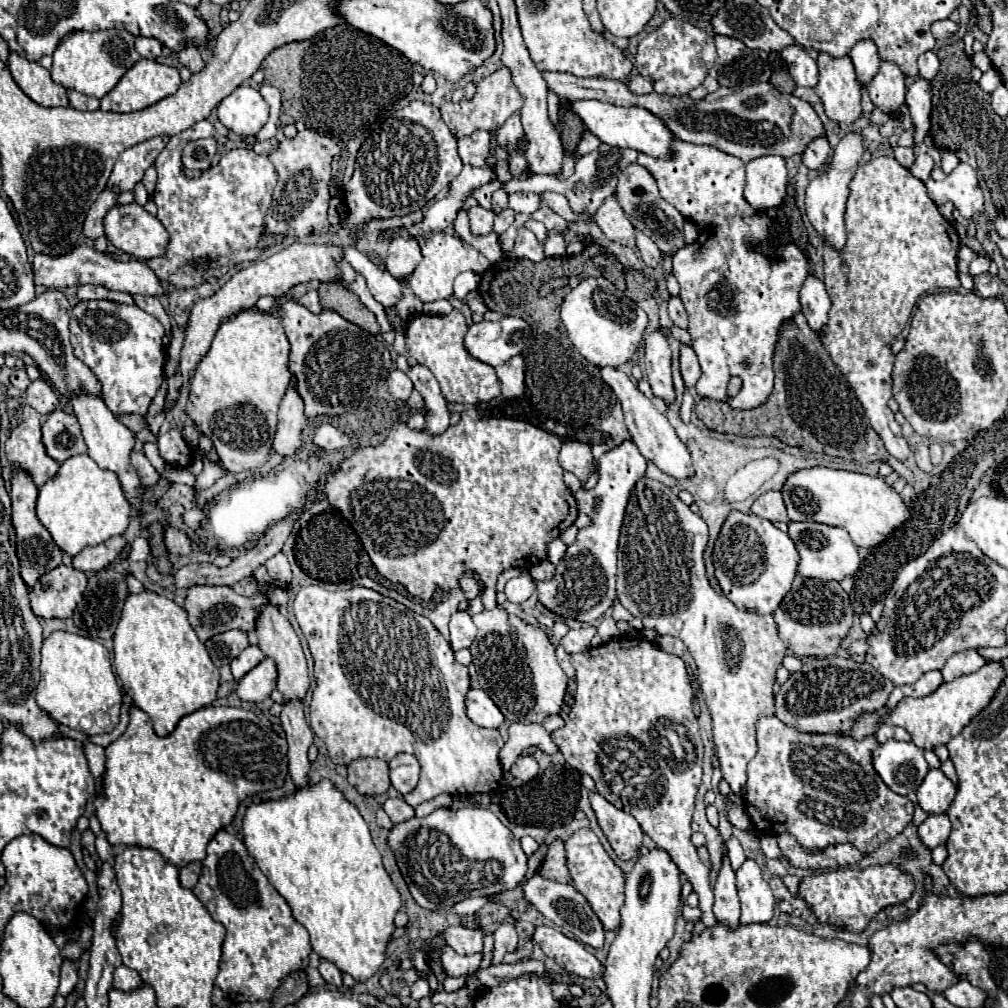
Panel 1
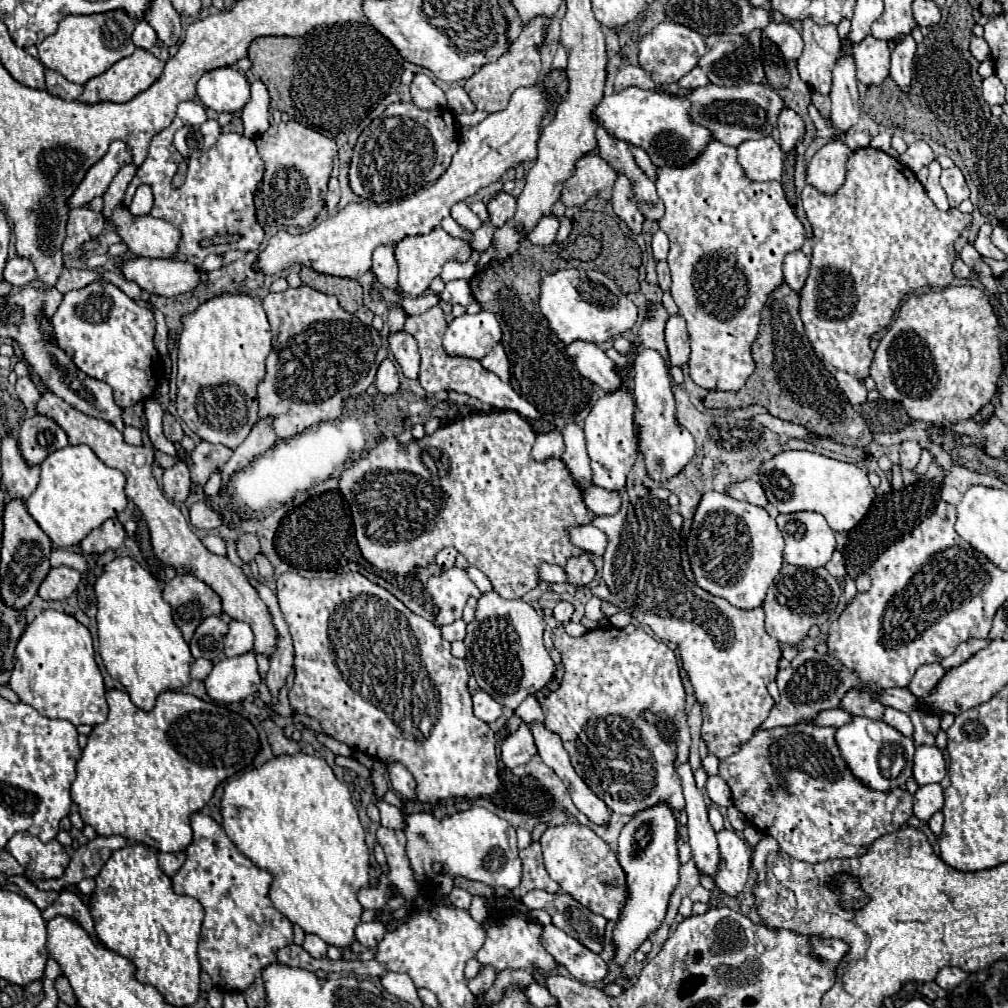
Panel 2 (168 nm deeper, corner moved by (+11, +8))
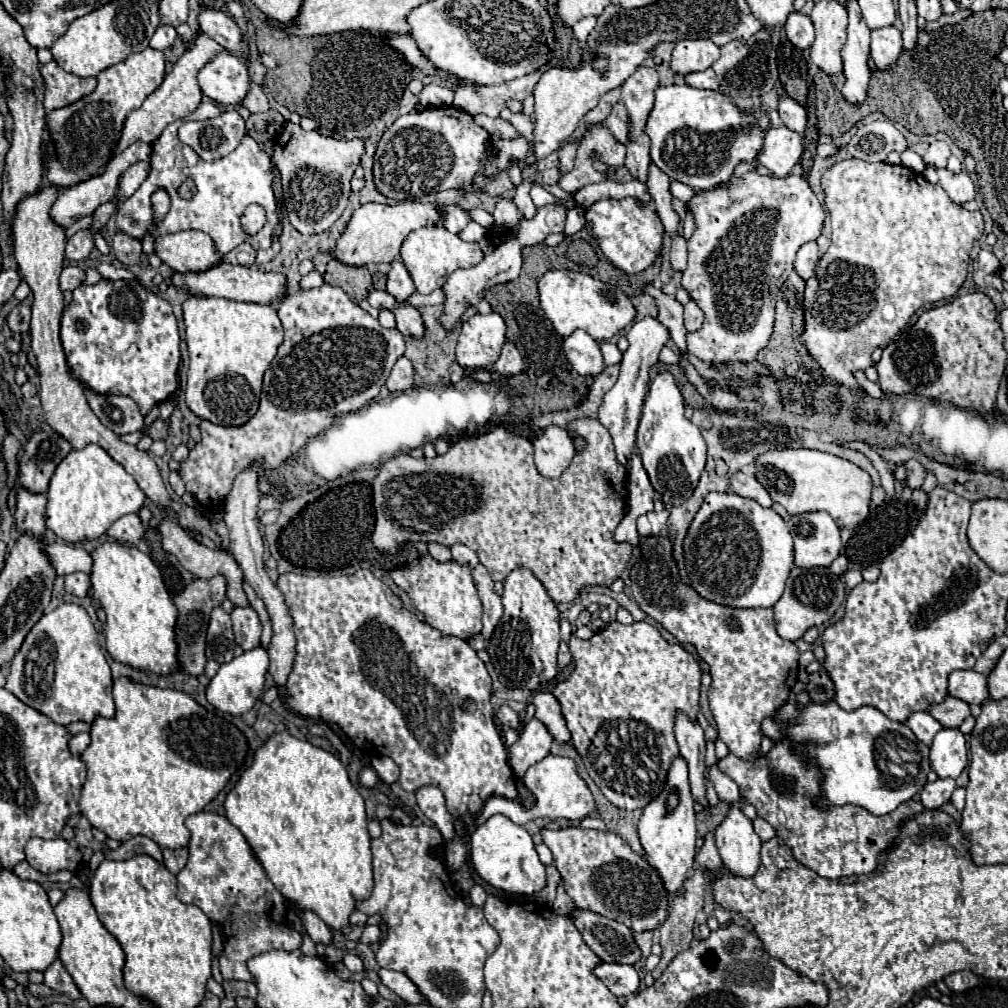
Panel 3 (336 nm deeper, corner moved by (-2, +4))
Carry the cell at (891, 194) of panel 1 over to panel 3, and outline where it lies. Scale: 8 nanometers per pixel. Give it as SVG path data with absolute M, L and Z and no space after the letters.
M846 159L840 161L836 165L832 165L828 171L824 171L822 175L822 187L824 187L824 203L830 211L830 221L832 221L832 245L828 247L828 251L824 253L824 257L820 259L818 267L816 267L816 275L806 281L806 293L804 293L804 319L806 319L806 331L802 335L802 341L806 345L806 349L810 351L810 355L818 361L818 365L826 371L826 375L830 379L834 379L836 383L848 387L848 389L862 389L860 383L856 381L854 373L856 371L866 371L868 367L874 365L872 361L872 351L876 347L886 345L900 329L904 329L910 321L910 317L922 309L926 303L936 303L936 301L944 301L956 295L956 291L962 287L966 275L968 275L968 261L970 261L970 249L972 243L976 239L980 239L984 235L984 219L980 211L966 211L962 207L956 207L948 195L944 193L944 189L940 185L932 185L924 179L922 173L916 173L904 165L890 165L890 163L868 163L862 159Z

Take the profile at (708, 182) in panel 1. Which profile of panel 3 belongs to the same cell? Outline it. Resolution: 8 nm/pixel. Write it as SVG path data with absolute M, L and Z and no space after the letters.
M742 161L742 165L734 169L730 181L710 191L698 191L684 205L694 215L696 229L688 241L688 267L682 273L682 287L706 315L702 329L686 335L688 351L716 371L724 371L730 363L748 365L756 361L758 351L770 341L774 325L774 293L778 293L782 281L794 271L792 265L798 249L810 239L816 241L822 233L822 205L804 175L790 175L786 179L760 175L754 161Z

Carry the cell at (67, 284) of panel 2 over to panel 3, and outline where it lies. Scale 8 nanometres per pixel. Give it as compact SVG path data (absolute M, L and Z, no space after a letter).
M68 265L60 275L60 289L62 291L74 291L78 285L82 285L86 279L86 273L78 265Z

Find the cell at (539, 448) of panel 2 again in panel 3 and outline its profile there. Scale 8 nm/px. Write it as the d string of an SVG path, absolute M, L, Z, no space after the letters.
M546 427L542 435L534 439L534 461L536 469L544 477L560 477L574 457L572 437L566 429Z

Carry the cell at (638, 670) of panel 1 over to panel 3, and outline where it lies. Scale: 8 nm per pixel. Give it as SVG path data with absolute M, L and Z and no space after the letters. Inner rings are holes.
M610 621L608 627L594 633L586 641L572 635L568 647L576 669L566 681L556 685L554 697L562 707L562 715L572 733L572 743L580 753L588 775L594 779L594 783L600 787L600 791L612 805L624 811L644 809L654 797L658 797L658 793L662 793L666 785L666 773L674 757L678 757L678 743L674 741L674 713L682 709L686 717L694 717L696 721L696 715L700 711L698 661L688 651L684 651L682 645L670 645L654 625L644 621L632 625ZM636 721L650 727L652 731L630 731L630 723Z

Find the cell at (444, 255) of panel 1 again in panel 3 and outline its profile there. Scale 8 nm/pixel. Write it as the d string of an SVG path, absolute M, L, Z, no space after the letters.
M422 227L418 231L412 231L406 237L406 241L402 243L402 249L400 249L400 257L402 257L410 277L414 279L416 291L422 293L422 295L428 295L434 289L442 287L444 279L452 271L456 271L460 267L472 267L472 265L480 263L484 253L482 253L478 243L466 243L458 235L446 231L444 227Z

